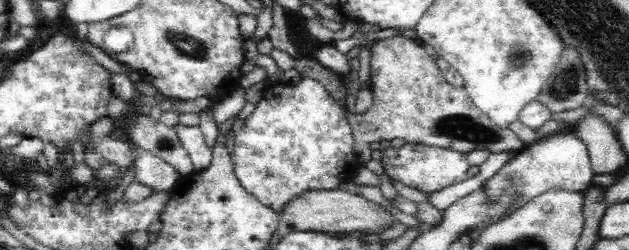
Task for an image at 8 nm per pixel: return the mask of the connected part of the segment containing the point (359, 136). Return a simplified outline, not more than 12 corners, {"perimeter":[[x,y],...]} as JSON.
{"perimeter":[[419,41],[375,42],[373,104],[349,113],[358,163],[370,143],[521,151],[453,87]]}

